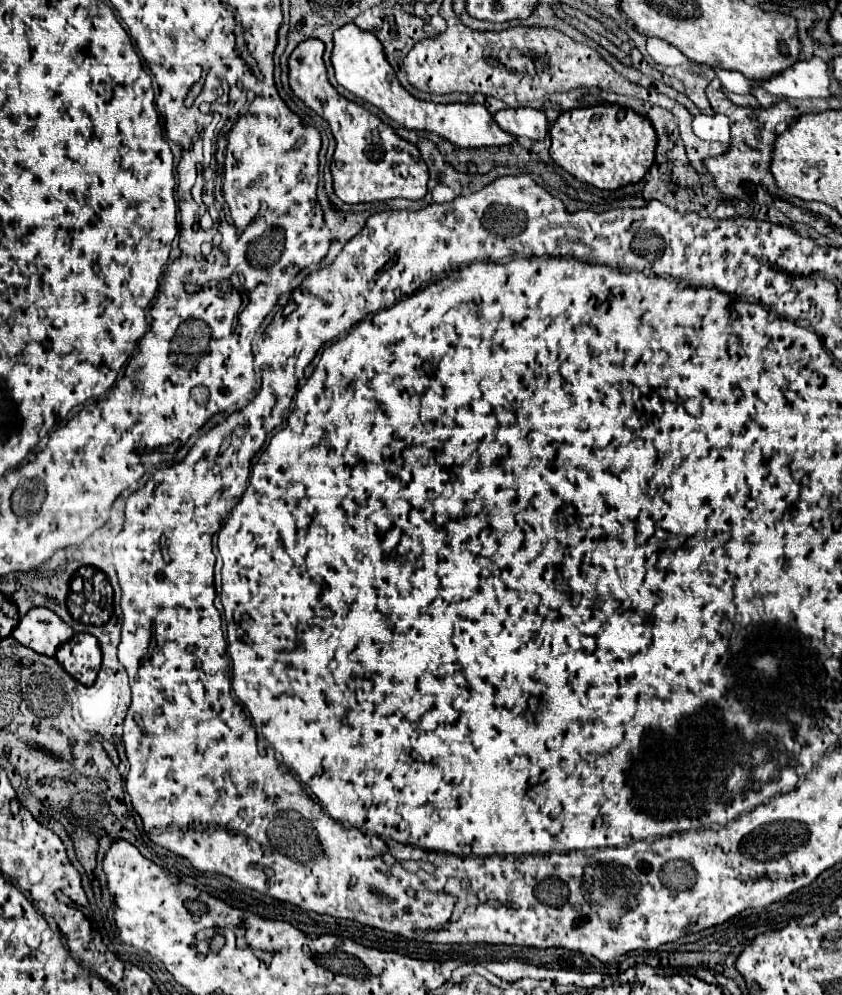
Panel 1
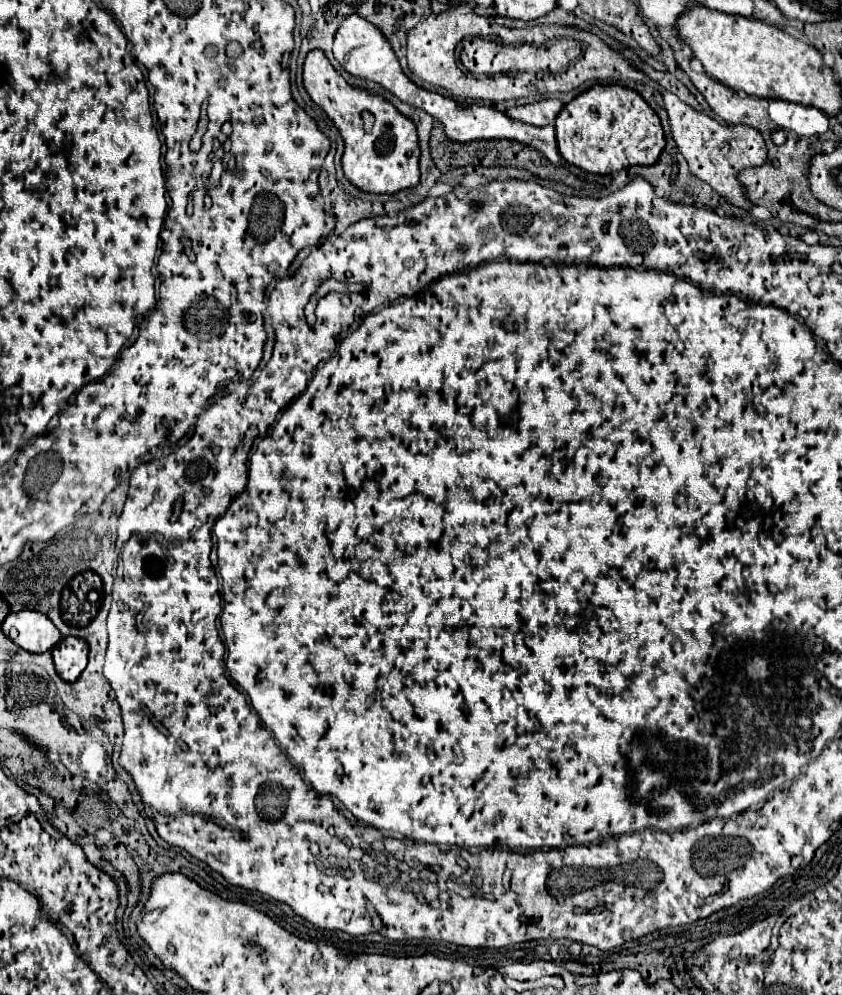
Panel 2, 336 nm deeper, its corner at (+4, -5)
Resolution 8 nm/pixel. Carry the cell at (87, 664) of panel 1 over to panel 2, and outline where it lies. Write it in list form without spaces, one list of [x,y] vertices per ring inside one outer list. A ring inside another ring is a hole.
[[[75,636],[63,638],[51,650],[57,674],[67,682],[75,682],[87,666],[87,652],[89,652],[89,646],[83,638],[75,638]]]

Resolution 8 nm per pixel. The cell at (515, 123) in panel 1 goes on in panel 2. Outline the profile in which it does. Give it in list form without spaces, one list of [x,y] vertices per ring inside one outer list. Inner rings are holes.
[[[539,100],[533,104],[525,104],[525,106],[515,106],[509,108],[507,114],[513,120],[521,120],[525,124],[533,124],[533,126],[547,126],[551,122],[555,122],[557,114],[563,110],[563,102],[561,100]]]

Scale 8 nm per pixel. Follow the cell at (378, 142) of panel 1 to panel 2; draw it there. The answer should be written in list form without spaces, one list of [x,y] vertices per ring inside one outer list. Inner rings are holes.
[[[311,50],[303,64],[303,84],[311,100],[321,106],[341,130],[345,154],[341,158],[345,176],[361,190],[393,194],[419,184],[419,140],[411,118],[403,116],[391,102],[375,92],[351,86],[321,50]]]

